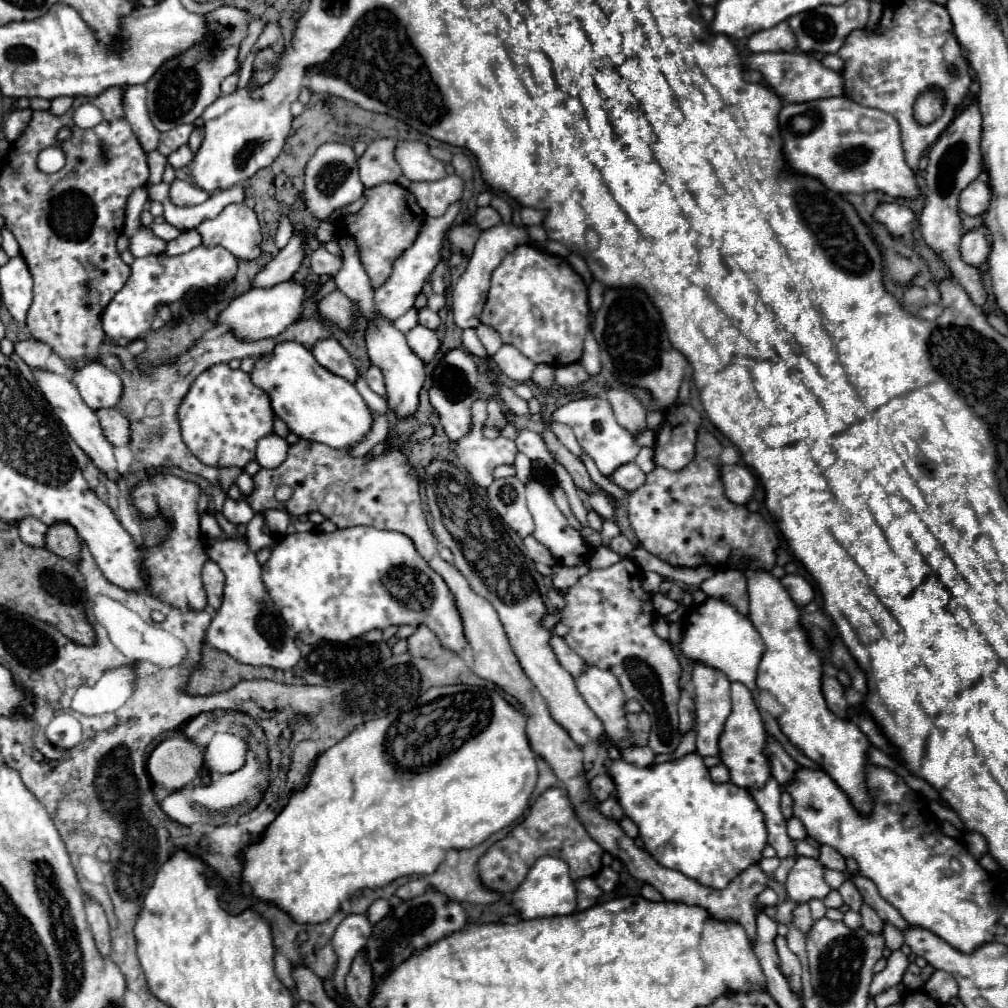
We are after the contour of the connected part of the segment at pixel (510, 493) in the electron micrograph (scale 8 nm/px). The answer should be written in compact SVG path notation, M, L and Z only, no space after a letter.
M504 477L496 479L492 487L488 489L488 497L494 503L496 513L500 519L514 529L522 539L532 535L534 531L534 521L532 515L526 507L526 487L518 477Z

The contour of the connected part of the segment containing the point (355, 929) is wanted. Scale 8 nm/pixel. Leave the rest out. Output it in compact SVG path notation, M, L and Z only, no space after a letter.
M348 915L336 929L332 937L332 947L338 955L338 969L334 975L336 989L344 993L344 977L350 971L354 955L364 949L366 939L372 935L372 925L366 915Z

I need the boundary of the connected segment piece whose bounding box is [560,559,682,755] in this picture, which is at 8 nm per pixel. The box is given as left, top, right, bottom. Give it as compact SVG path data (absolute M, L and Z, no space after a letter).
M620 559L616 565L606 569L606 587L570 587L566 595L566 607L562 609L560 619L570 631L564 635L564 641L590 665L602 667L604 671L610 671L618 677L626 699L638 699L642 707L652 717L652 731L648 739L648 747L660 755L660 753L674 753L682 733L678 731L678 699L680 699L680 663L676 659L676 653L670 649L672 645L664 639L660 639L654 629L654 607L650 601L650 595L646 593L646 613L644 613L644 589L640 581L640 569L630 559Z

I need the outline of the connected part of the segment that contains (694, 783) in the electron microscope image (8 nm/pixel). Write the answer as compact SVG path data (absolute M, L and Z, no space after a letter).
M698 753L644 769L610 759L606 771L614 779L620 807L640 831L644 849L660 865L682 871L702 885L724 889L736 873L760 859L766 845L762 811L746 789L734 783L712 783Z

